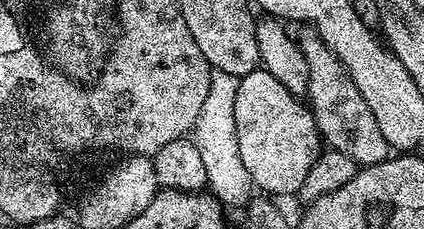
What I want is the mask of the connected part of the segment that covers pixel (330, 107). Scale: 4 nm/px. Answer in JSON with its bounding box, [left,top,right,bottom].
[299,31,391,167]

